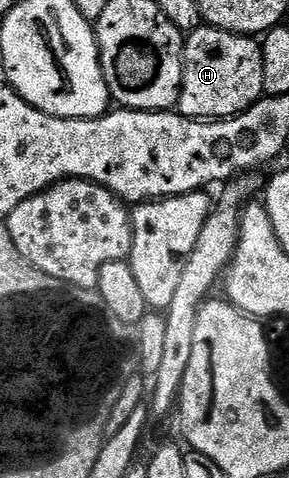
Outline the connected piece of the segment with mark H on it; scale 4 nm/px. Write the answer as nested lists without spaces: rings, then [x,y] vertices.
[[[200,27],[183,42],[183,86],[178,112],[201,121],[221,121],[243,113],[264,96],[260,42],[254,36]]]

